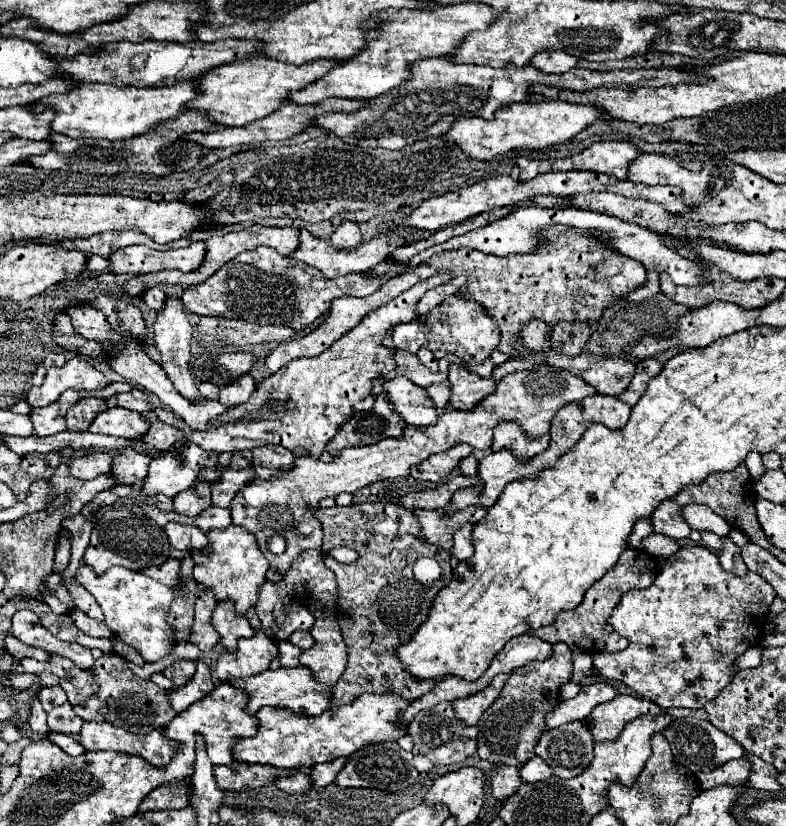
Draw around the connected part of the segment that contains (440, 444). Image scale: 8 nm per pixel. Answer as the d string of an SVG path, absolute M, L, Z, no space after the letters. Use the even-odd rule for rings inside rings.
M536 366L532 370L510 374L504 378L504 382L498 384L498 390L494 394L486 396L472 410L450 410L446 414L440 414L438 422L432 426L406 426L404 436L400 438L384 438L372 446L362 448L344 448L340 456L334 456L330 462L322 462L320 458L316 460L312 456L298 456L292 470L278 470L264 482L260 478L254 478L252 482L244 484L234 496L230 504L232 522L256 534L260 550L270 562L266 578L278 582L288 572L296 554L306 548L320 548L322 526L320 520L312 512L308 512L308 508L318 508L318 502L322 498L336 498L340 492L356 492L378 480L408 476L412 466L460 442L466 442L472 448L486 450L492 444L494 426L502 420L514 420L526 434L542 436L548 432L550 422L560 408L570 402L584 400L592 394L596 394L596 390L582 378L554 366ZM274 534L286 538L284 554L272 554L266 548L268 540Z

